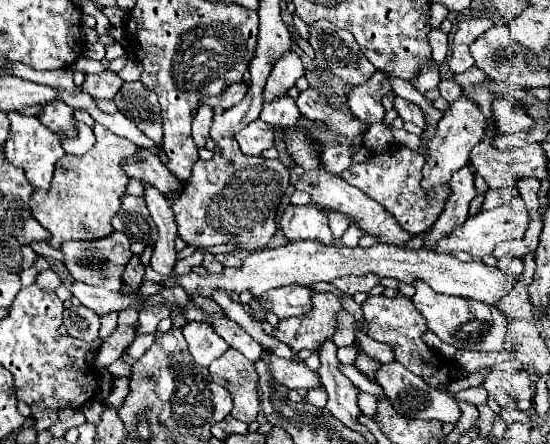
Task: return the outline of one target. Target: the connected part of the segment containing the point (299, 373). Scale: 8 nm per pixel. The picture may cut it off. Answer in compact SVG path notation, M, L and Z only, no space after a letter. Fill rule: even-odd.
M262 351L260 359L270 365L272 379L288 389L312 389L320 385L320 377L310 367L306 367L306 363L286 361L268 351Z

